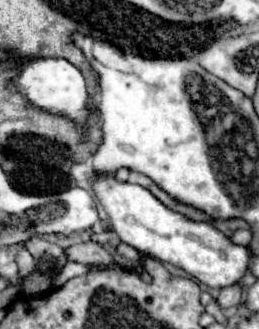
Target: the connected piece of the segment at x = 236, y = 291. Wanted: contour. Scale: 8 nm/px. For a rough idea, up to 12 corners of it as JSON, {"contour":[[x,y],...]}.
{"contour":[[240,286],[222,288],[216,298],[220,308],[240,304]]}

